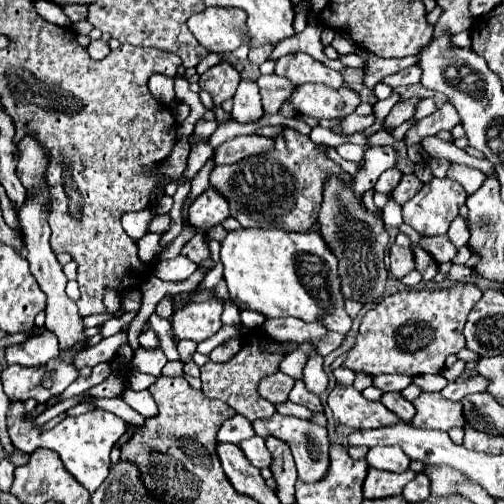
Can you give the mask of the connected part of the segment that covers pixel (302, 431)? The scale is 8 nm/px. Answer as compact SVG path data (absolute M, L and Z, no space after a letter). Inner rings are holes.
M275 411L273 417L269 419L263 419L261 421L263 425L263 433L265 437L277 437L281 441L285 441L293 453L293 459L297 463L297 473L299 473L299 479L305 481L305 483L313 483L313 481L319 481L325 471L329 469L329 437L327 437L327 429L321 427L321 425L315 425L311 421L303 421L303 419L297 419L297 417L287 417L287 415L281 415Z

